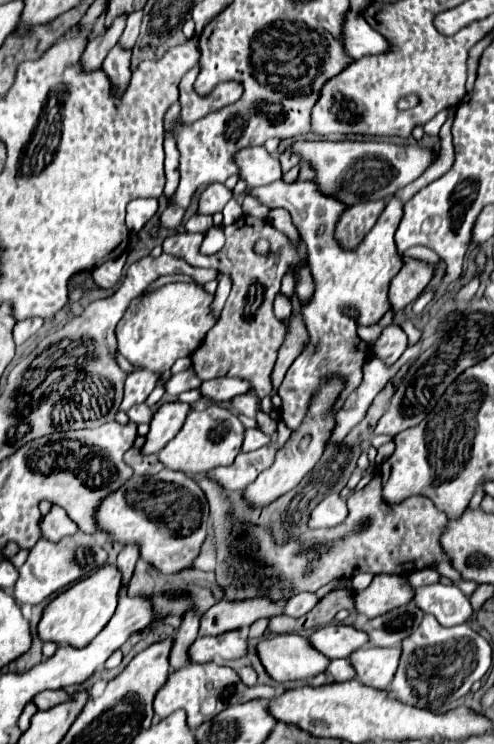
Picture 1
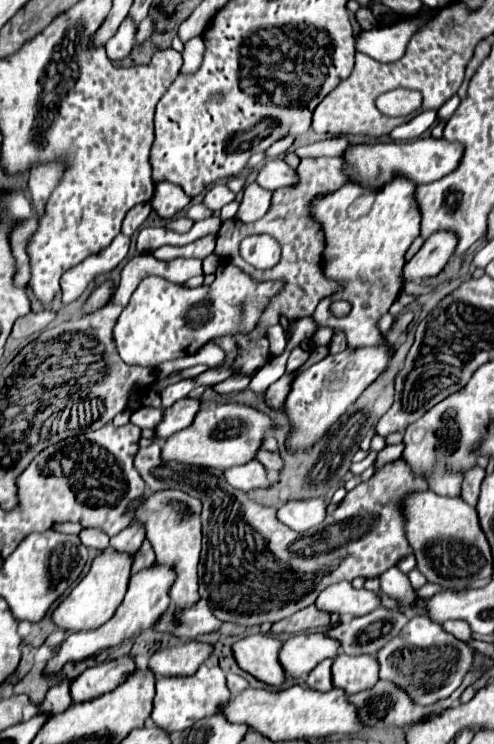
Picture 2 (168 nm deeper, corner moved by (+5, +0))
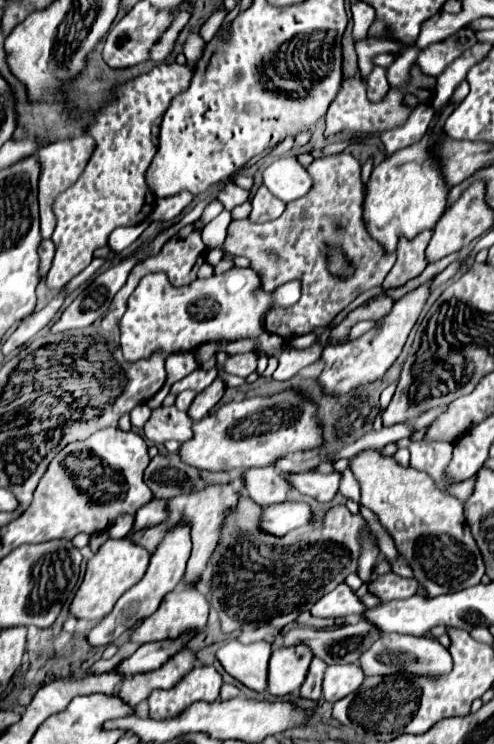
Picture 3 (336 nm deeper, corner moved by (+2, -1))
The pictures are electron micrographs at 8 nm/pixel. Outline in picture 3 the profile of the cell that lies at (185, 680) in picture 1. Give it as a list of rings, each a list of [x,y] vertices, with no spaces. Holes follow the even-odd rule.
[[[194,667],[168,691],[152,691],[148,697],[150,717],[152,719],[168,719],[168,715],[176,715],[176,711],[184,711],[194,701],[216,701],[220,695],[222,677],[214,667]]]

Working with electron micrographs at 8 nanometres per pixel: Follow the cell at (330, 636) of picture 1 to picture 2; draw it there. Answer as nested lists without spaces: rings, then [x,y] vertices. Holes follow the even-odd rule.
[[[321,630],[301,632],[283,644],[281,666],[285,666],[289,678],[297,678],[303,672],[311,672],[325,658],[337,658],[339,648],[339,642]]]

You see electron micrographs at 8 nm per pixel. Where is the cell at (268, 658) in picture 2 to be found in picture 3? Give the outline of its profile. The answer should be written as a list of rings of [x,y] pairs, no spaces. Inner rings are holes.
[[[238,641],[224,643],[216,659],[224,667],[228,675],[232,675],[236,681],[246,685],[252,691],[262,693],[266,689],[266,671],[268,671],[268,659],[270,659],[270,643],[256,641],[242,645]]]

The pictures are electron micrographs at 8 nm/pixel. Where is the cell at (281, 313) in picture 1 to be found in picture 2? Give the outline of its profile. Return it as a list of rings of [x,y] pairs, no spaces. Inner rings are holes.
[[[277,324],[277,326],[273,326],[273,328],[269,330],[269,342],[271,342],[273,356],[279,356],[279,354],[285,350],[287,340],[285,340],[285,332],[283,332],[283,328],[281,328],[279,324]]]

